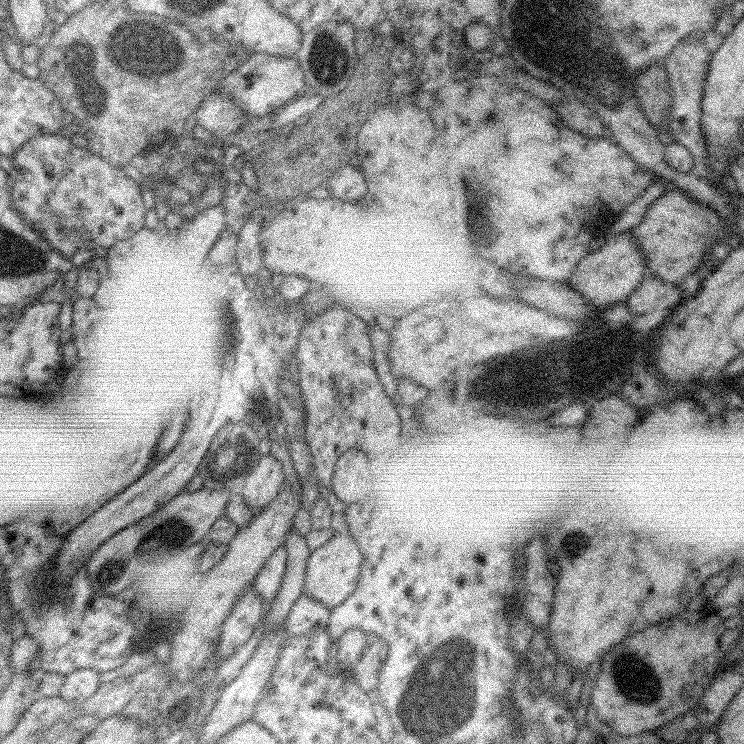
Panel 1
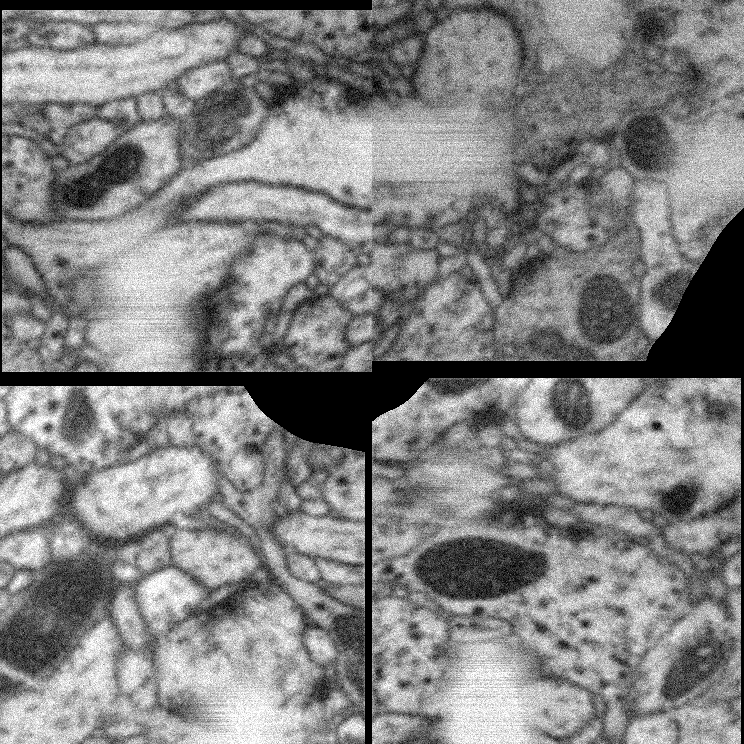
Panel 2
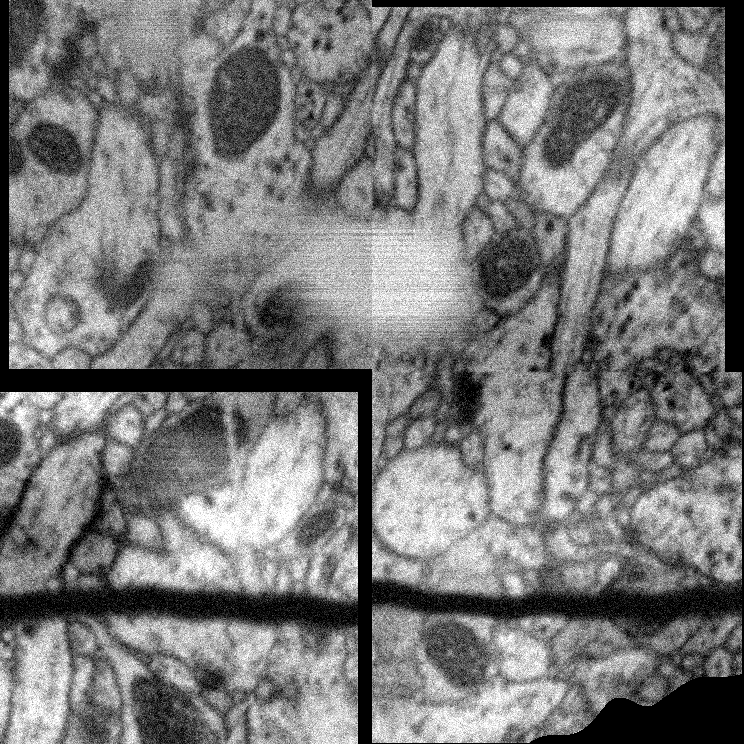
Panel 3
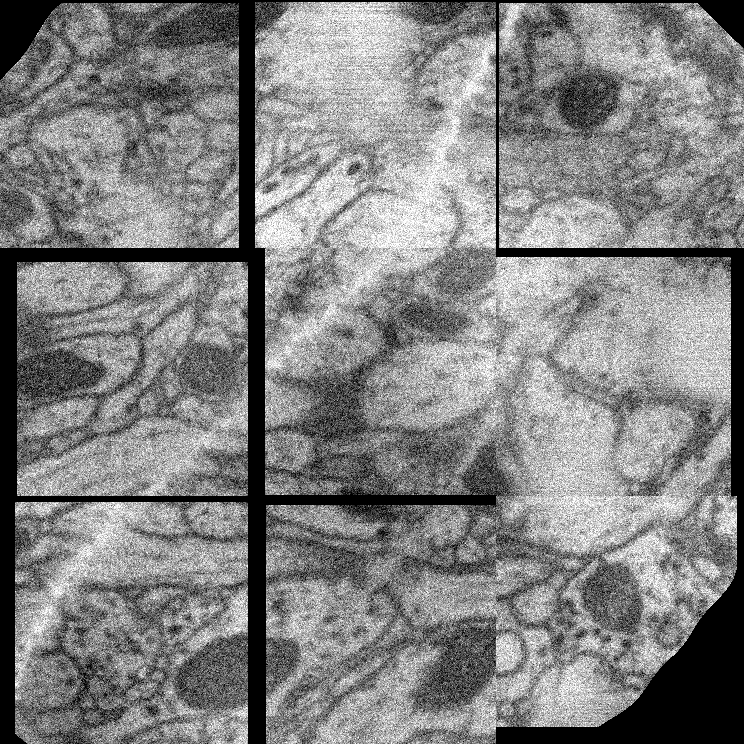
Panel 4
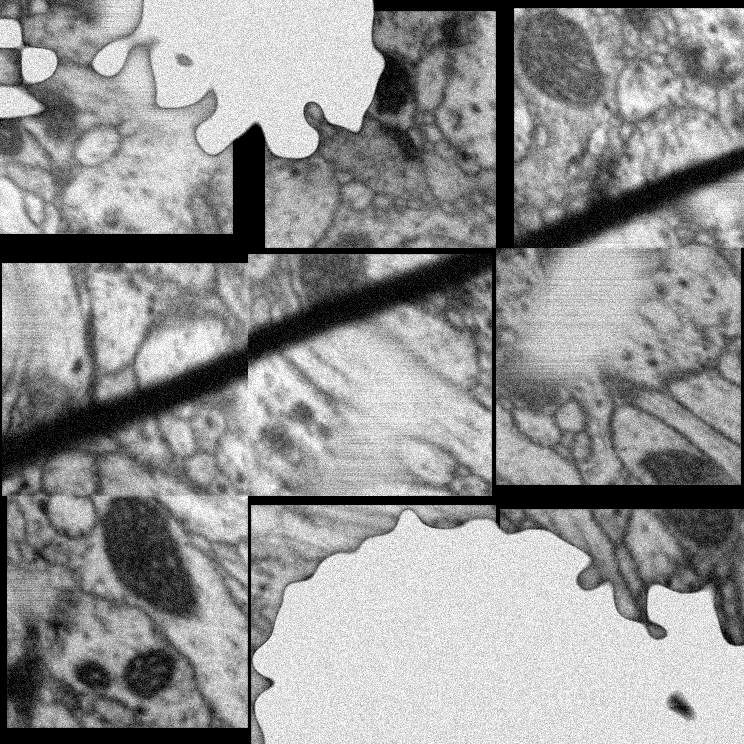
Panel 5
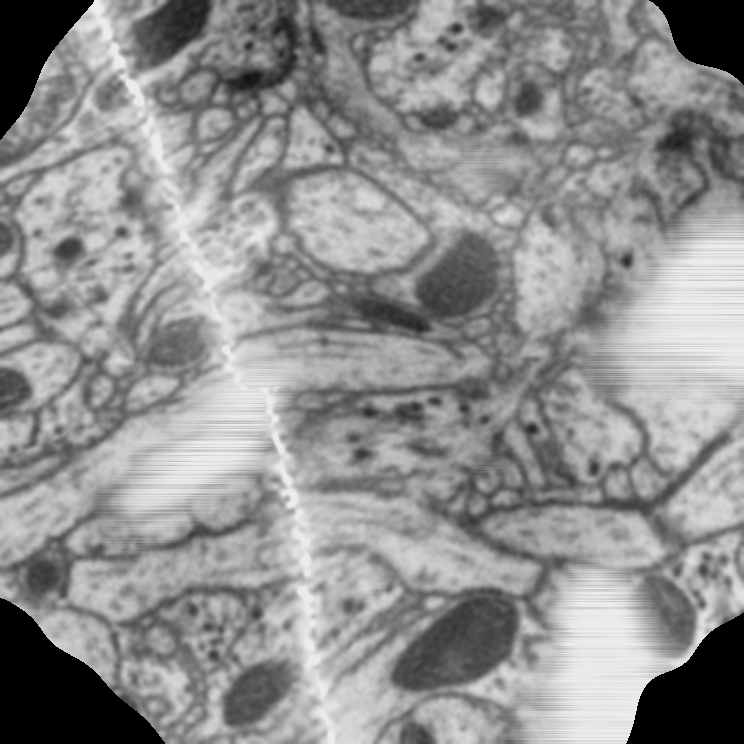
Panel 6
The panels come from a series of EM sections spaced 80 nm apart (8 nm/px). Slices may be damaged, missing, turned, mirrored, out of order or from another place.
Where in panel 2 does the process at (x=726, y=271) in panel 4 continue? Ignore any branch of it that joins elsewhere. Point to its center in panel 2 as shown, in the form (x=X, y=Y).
(x=319, y=643)

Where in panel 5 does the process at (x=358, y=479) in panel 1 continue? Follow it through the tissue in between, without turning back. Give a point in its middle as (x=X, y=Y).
(x=429, y=465)

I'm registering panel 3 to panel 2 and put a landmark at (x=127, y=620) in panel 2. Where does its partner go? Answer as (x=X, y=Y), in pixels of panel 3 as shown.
(x=165, y=546)

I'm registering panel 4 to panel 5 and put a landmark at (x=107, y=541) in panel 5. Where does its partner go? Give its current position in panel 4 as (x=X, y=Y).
(x=488, y=684)

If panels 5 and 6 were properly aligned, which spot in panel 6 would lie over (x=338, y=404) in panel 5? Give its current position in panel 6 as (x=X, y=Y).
(x=372, y=396)

